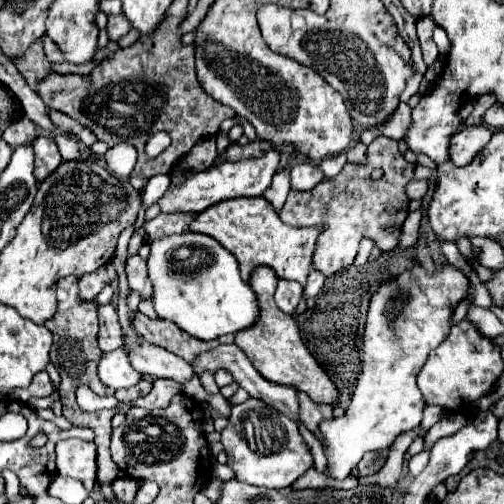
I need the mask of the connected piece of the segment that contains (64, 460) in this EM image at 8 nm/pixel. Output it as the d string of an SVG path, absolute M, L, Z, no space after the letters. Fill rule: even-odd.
M62 440L56 446L56 468L62 478L80 480L86 490L96 484L96 446L82 440Z

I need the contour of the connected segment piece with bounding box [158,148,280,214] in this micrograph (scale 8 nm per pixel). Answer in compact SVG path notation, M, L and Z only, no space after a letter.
M272 148L270 152L266 152L260 158L244 158L238 162L216 162L214 166L210 166L202 172L196 172L194 176L188 176L188 180L182 186L170 188L158 200L160 210L162 212L192 212L192 214L196 214L220 200L238 198L238 196L262 196L262 192L272 182L272 176L278 168L278 160L280 160L280 154Z

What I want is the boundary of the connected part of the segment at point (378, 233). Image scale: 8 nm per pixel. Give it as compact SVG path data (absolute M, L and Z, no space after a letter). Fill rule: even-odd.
M378 136L370 146L368 146L368 156L382 156L380 160L372 160L372 158L368 158L368 162L364 164L364 166L358 166L358 164L346 164L344 168L342 168L342 172L336 176L336 178L324 178L320 184L316 184L312 190L306 190L306 192L298 192L298 190L290 190L290 194L288 194L288 200L286 200L286 204L284 204L284 208L280 210L280 220L284 222L284 224L290 224L290 226L314 226L314 224L326 224L328 228L318 236L318 242L316 242L316 250L314 250L314 258L312 258L312 268L314 270L318 270L318 272L322 272L324 276L332 276L332 274L336 274L338 270L342 270L344 266L350 266L352 262L354 262L354 258L356 258L356 254L358 254L358 244L360 244L360 238L372 238L376 244L378 244L378 248L382 250L382 252L388 252L388 250L394 250L396 246L398 246L398 232L388 232L386 230L386 226L388 224L402 224L404 222L404 218L406 218L406 214L408 214L408 198L406 198L406 184L412 180L412 176L414 176L414 164L410 164L404 156L402 156L402 152L400 152L400 148L398 148L398 142L396 140L392 140L392 138L386 138L386 136ZM384 156L402 156L402 170L400 170L400 164L396 164L396 162L392 162L392 160L388 160L388 158L384 158ZM374 168L382 168L384 170L384 176L380 178L380 180L370 180L370 174L372 174L372 170Z

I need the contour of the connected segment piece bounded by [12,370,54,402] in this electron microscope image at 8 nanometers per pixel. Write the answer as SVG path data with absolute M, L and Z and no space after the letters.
M38 372L34 378L32 378L32 384L28 388L22 388L22 390L14 390L12 394L12 400L20 400L20 402L28 402L28 398L34 398L34 396L50 396L52 394L52 382L50 382L50 376L48 372Z

